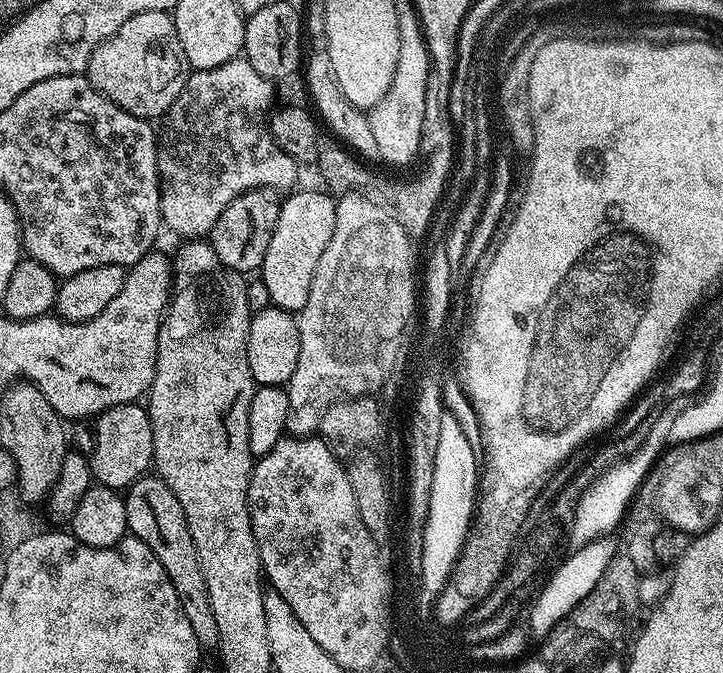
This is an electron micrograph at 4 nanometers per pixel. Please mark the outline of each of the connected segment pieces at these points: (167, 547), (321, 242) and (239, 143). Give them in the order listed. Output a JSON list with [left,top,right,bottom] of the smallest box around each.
[[123,474,220,649],[262,188,336,314],[156,58,298,238]]

